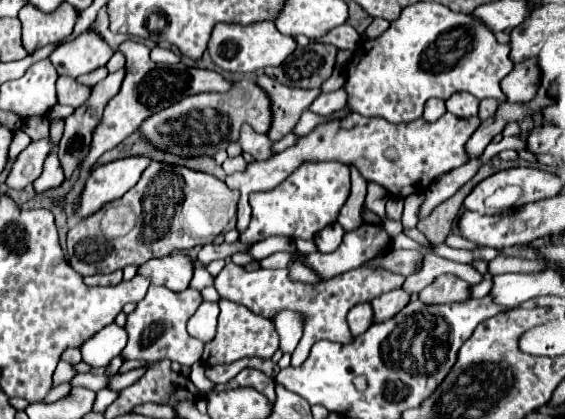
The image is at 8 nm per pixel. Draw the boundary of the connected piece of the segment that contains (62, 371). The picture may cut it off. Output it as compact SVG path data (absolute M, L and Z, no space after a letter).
M60 361L58 367L56 367L56 371L54 371L54 375L52 375L52 387L62 385L62 383L68 383L74 375L76 375L76 373L74 373L72 365L66 363L66 361Z

